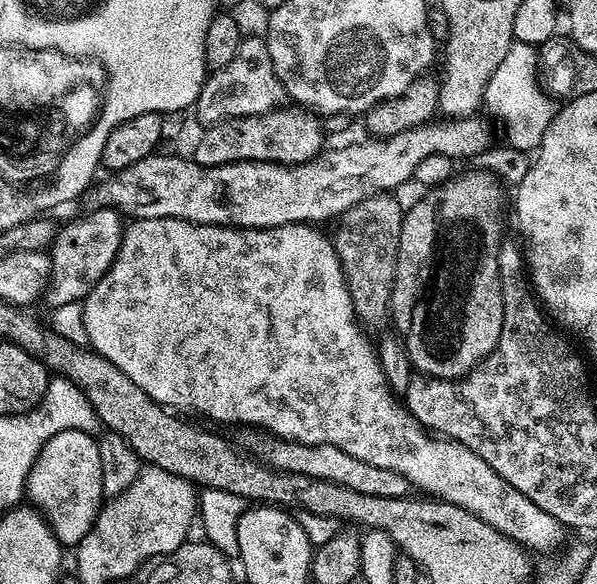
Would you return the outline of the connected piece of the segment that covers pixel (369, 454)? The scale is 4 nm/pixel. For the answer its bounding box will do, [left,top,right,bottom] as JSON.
[81,218,564,551]

